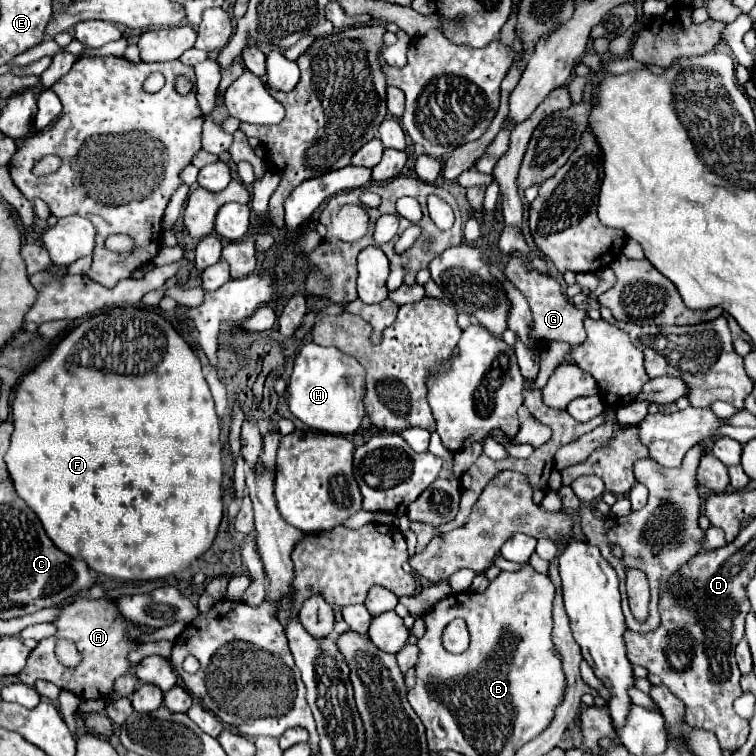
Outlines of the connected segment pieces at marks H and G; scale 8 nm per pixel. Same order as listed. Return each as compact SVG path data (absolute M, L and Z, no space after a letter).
M306 343L294 359L294 371L286 387L288 409L308 427L330 435L352 435L364 419L364 367L336 347Z
M516 253L510 255L506 267L504 267L506 277L524 293L524 297L528 299L528 305L532 309L532 329L530 329L530 339L534 339L540 345L546 345L550 341L566 341L570 345L580 345L586 339L586 331L584 331L584 317L586 313L576 309L568 297L564 295L560 283L556 279L552 279L548 273L540 273L536 269L532 269L532 265L528 261L524 261L522 257L518 257Z

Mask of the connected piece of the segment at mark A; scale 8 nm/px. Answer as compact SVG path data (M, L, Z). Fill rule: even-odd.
M72 595L66 605L60 607L60 615L54 619L56 635L46 637L38 641L34 651L30 653L26 667L20 671L18 679L26 685L34 685L36 679L46 679L58 685L60 689L66 689L74 693L78 699L108 699L114 693L114 681L122 675L132 673L132 663L128 661L128 651L136 649L140 643L138 639L130 637L128 627L140 629L140 625L128 621L120 611L114 599L102 597L102 599L88 599L80 595ZM58 637L68 637L78 645L78 651L82 653L82 663L74 669L64 667L54 657L54 643Z

